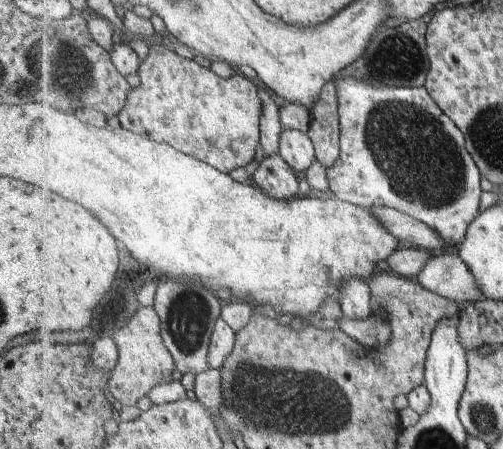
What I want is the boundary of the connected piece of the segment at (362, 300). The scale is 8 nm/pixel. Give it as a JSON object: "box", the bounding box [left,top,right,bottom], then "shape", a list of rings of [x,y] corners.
{"box":[338,279,373,320],"shape":[[[350,279],[341,288],[338,302],[342,314],[354,320],[368,320],[373,314],[372,292],[368,281]]]}

